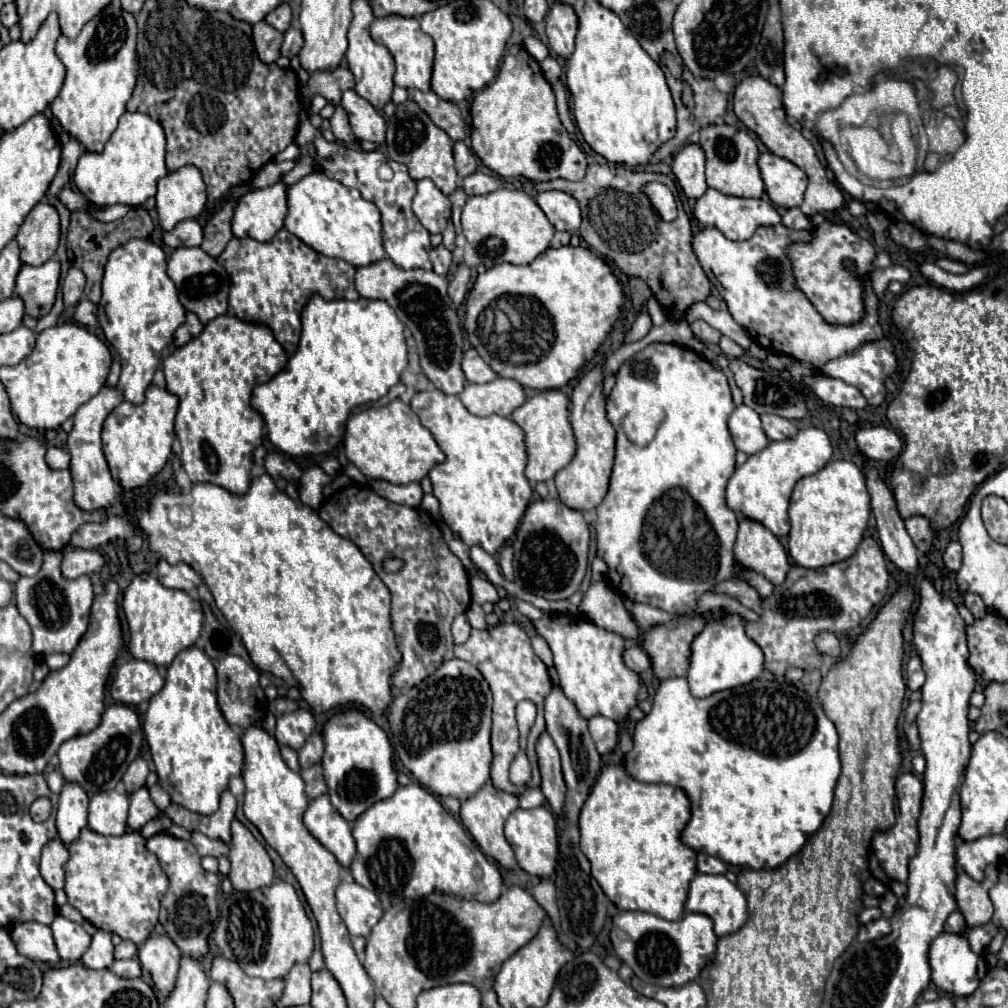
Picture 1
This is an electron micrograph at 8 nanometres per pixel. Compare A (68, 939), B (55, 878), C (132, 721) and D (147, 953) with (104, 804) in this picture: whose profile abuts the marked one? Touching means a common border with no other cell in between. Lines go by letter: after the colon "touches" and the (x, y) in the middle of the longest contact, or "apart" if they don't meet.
A: apart
B: apart
C: touches (102, 791)
D: apart

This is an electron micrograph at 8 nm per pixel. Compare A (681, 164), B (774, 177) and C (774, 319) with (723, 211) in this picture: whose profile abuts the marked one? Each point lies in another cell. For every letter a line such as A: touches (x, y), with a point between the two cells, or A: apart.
A: touches (702, 195)
B: touches (769, 199)
C: touches (736, 239)

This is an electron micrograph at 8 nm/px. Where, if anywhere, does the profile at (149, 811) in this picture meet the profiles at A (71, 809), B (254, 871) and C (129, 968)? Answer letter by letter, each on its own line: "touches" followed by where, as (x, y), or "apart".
A: apart
B: apart
C: apart

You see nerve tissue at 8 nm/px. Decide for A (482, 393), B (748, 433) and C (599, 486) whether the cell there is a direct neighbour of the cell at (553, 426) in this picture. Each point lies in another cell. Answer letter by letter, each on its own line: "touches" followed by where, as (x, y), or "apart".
A: touches (518, 407)
B: apart
C: touches (574, 438)

